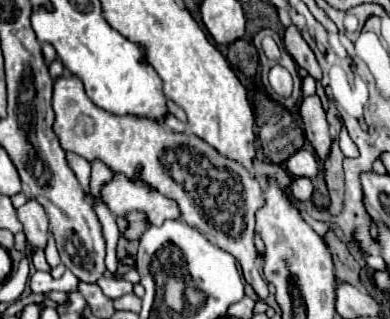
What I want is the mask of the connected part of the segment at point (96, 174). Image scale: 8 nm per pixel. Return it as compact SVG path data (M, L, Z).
M95 160L93 164L93 170L91 170L91 194L93 196L99 196L99 188L103 182L109 182L111 176L113 176L113 170L109 170L103 162Z

